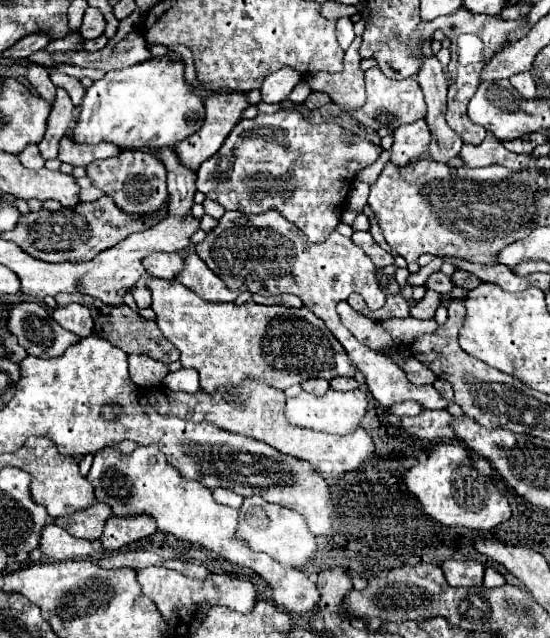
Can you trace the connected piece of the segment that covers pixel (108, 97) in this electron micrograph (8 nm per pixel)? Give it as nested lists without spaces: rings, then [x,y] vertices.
[[[153,57],[149,61],[105,73],[103,79],[95,81],[87,87],[85,97],[79,105],[79,117],[75,119],[75,127],[71,129],[69,137],[75,143],[101,143],[111,141],[119,149],[161,149],[161,147],[175,147],[185,137],[193,135],[205,119],[203,101],[189,89],[183,77],[183,61],[173,57]]]

